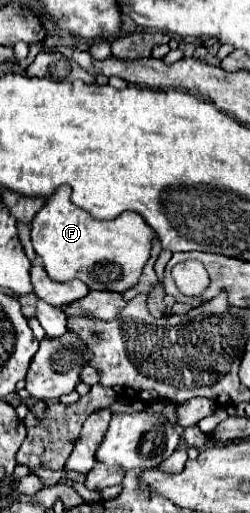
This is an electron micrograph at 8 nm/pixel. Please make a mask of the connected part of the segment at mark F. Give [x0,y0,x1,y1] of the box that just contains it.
[32,187,154,291]

